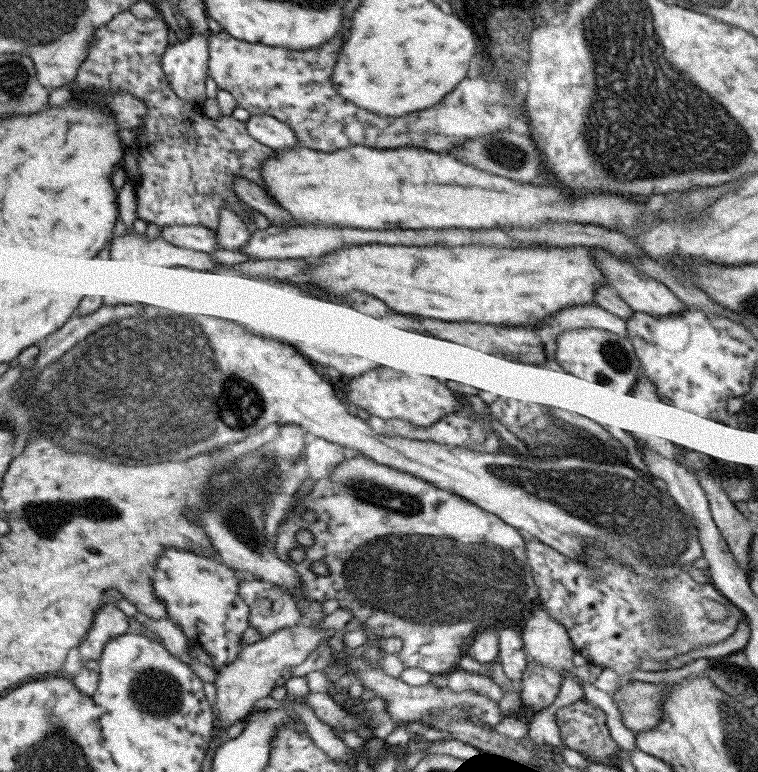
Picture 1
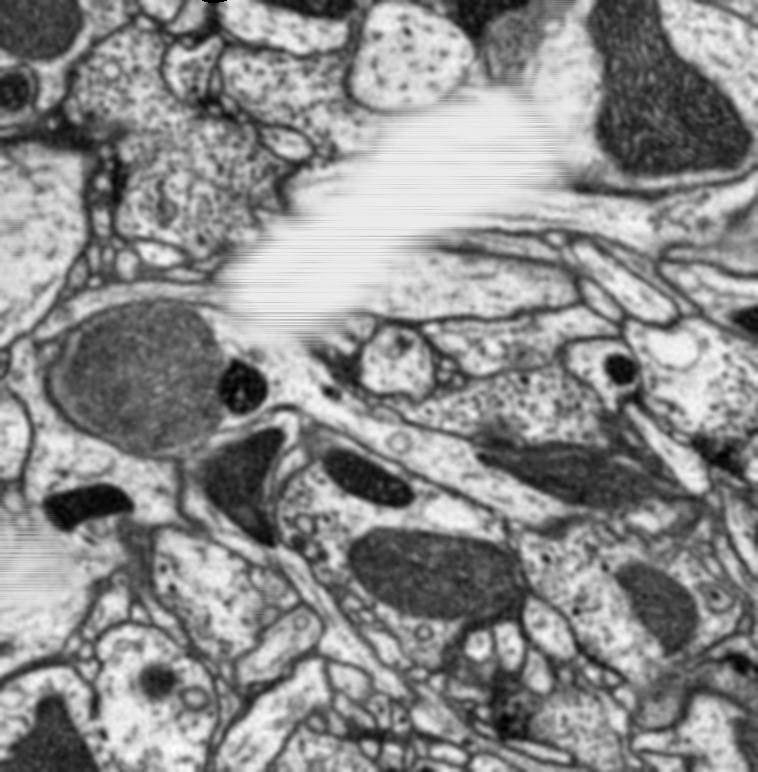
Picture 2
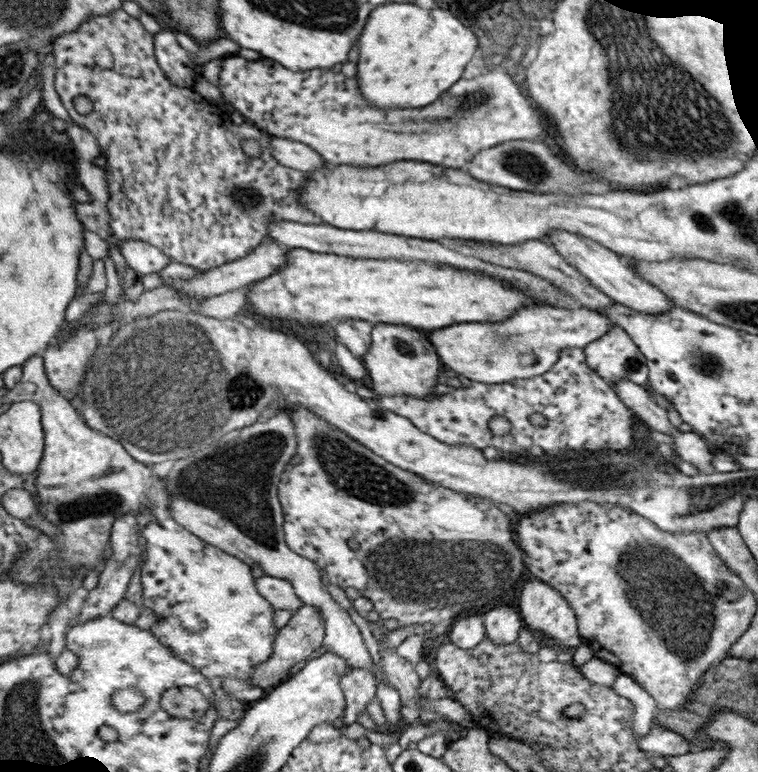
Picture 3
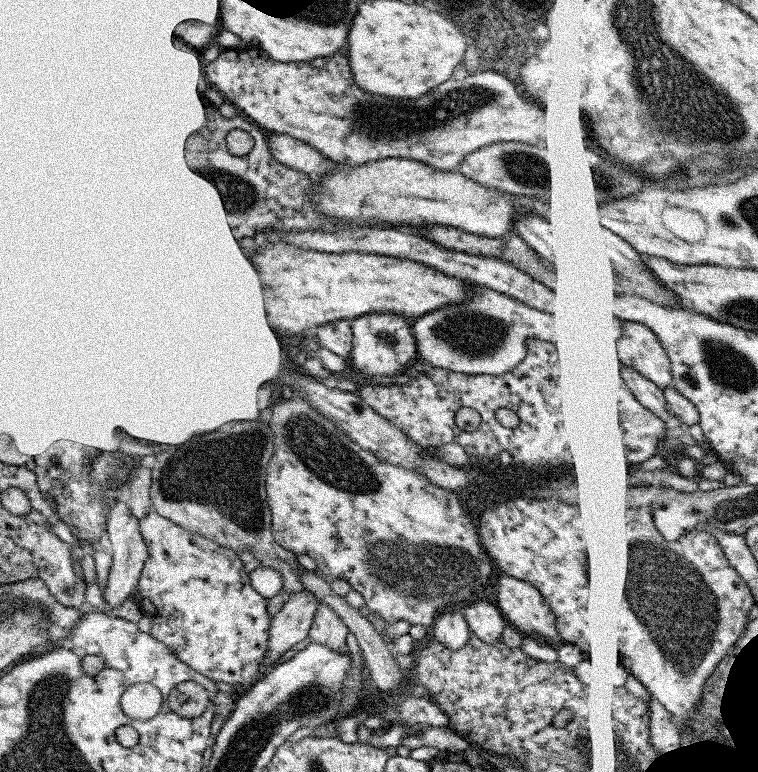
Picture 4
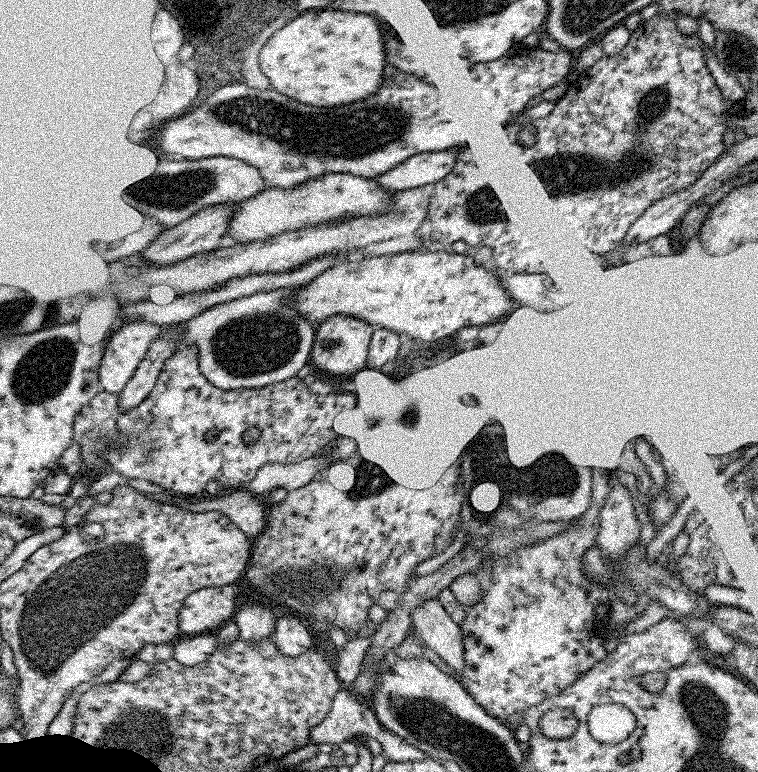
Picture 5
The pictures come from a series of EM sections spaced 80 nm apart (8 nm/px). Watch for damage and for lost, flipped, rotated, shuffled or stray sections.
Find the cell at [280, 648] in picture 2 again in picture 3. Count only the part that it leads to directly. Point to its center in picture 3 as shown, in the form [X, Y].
[304, 634]

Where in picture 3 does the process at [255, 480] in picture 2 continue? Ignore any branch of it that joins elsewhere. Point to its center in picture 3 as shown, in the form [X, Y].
[233, 504]

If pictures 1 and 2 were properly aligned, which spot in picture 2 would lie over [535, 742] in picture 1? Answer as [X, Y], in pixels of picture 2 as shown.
[532, 746]

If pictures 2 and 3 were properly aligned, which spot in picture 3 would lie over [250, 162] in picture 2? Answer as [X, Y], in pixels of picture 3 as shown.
[245, 167]

